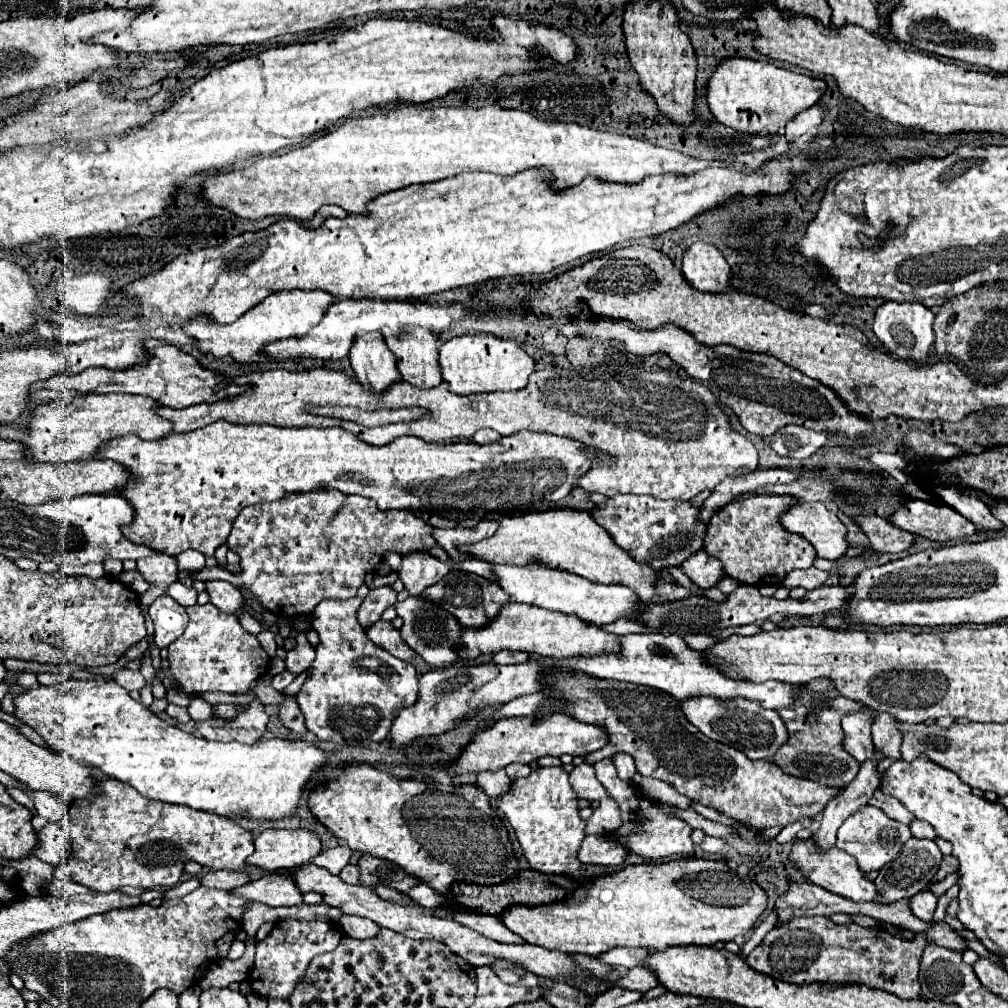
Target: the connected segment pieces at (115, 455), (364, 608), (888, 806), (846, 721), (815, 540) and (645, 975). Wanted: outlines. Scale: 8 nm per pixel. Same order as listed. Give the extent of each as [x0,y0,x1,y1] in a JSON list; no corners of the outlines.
[[93,420,593,558],[357,586,397,628],[867,790,913,824],[841,712,875,762],[779,502,847,560],[613,966,659,992]]

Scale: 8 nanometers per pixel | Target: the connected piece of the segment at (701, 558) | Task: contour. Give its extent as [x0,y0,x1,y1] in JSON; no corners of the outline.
[681,550,727,590]

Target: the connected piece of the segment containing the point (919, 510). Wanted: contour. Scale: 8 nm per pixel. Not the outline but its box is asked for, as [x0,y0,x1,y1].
[889,500,977,542]

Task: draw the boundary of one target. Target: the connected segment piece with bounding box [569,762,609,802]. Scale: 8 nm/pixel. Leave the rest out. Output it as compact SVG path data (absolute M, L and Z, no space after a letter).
M583 762L579 766L575 766L575 770L569 776L571 786L577 790L579 798L587 798L587 800L601 800L601 798L609 798L607 790L603 790L603 784L595 778L595 770L591 764Z

